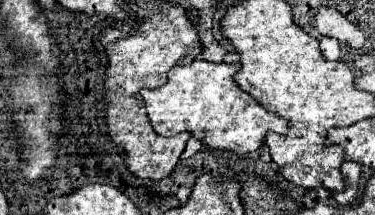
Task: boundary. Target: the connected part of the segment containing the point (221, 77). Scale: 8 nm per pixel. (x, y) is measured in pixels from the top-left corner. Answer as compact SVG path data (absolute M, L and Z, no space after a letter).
M196 59L190 65L176 65L168 71L168 83L158 89L144 87L140 91L148 119L154 131L162 137L172 137L188 131L192 137L200 139L208 149L252 153L264 143L264 135L274 131L284 135L288 131L288 121L266 111L252 95L244 93L236 81L234 73L240 69L238 63L208 63Z

